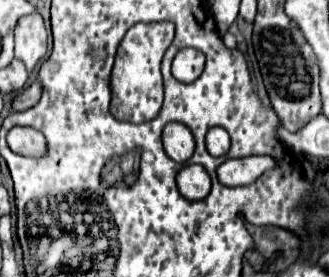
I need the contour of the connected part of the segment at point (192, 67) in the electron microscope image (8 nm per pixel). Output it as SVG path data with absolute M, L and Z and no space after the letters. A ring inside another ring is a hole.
M184 48L172 62L172 76L180 82L194 82L204 70L204 54L196 48Z

